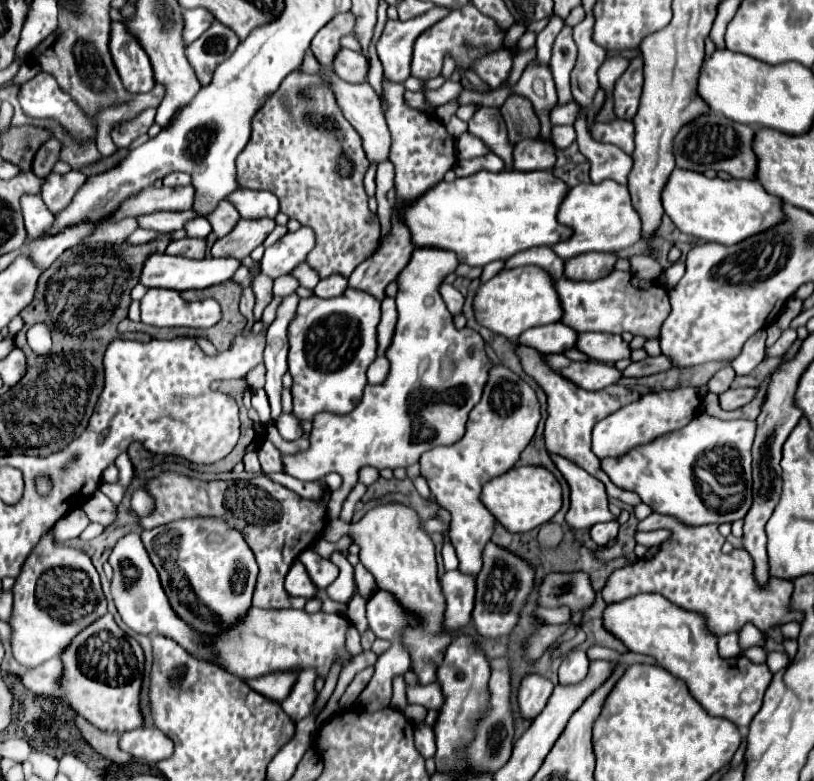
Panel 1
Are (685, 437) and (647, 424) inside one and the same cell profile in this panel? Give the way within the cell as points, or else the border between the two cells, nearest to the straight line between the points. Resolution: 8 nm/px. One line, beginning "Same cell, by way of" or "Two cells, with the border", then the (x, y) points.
Two cells, with the border (633, 448), (652, 442), (658, 436), (669, 434), (674, 432), (674, 430), (680, 430), (680, 428), (687, 426), (693, 421), (696, 414), (699, 413)

